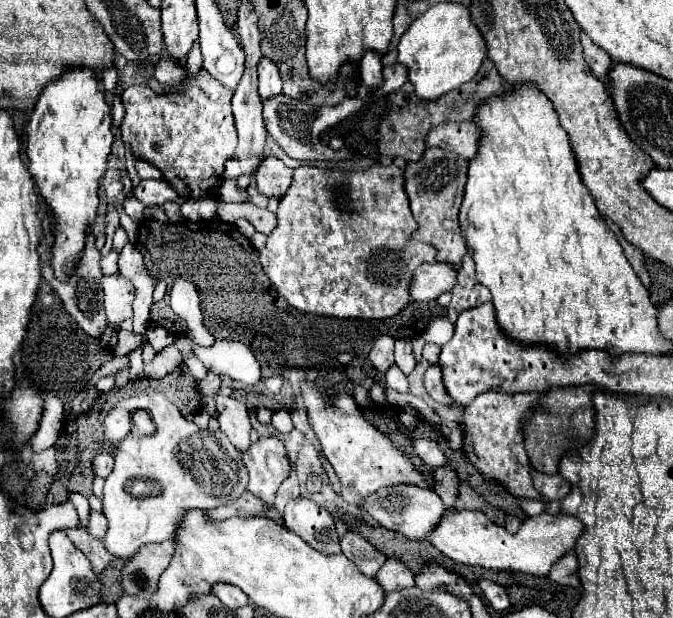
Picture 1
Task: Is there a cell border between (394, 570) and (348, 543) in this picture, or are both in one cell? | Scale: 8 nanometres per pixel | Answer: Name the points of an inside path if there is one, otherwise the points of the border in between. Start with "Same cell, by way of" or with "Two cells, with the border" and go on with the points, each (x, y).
Two cells, with the border (375, 578), (376, 573), (380, 570), (380, 567), (387, 561), (387, 558)

